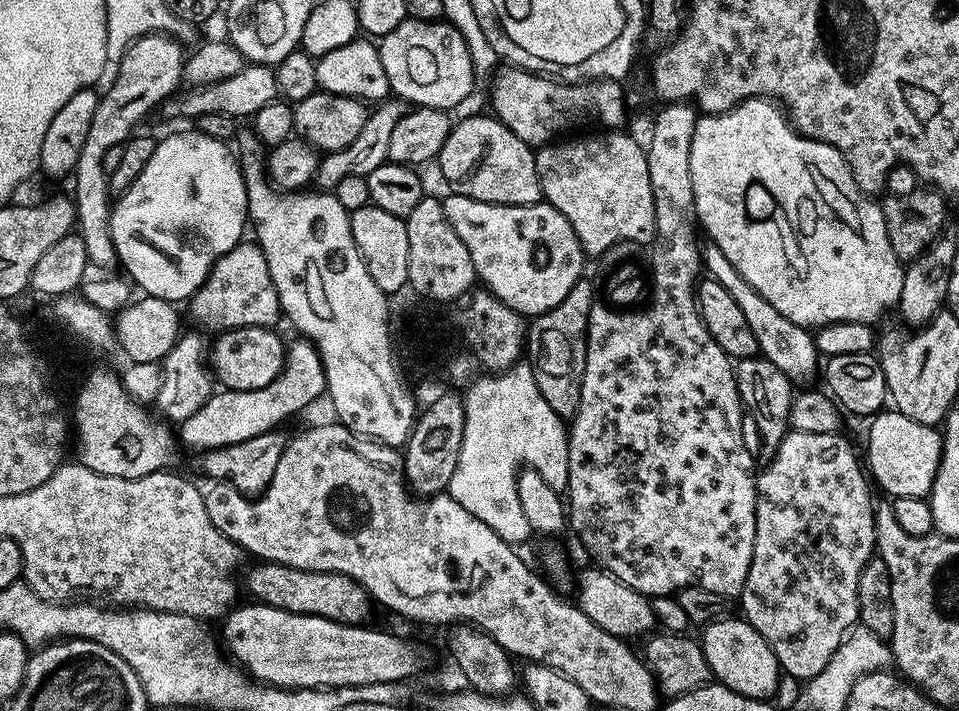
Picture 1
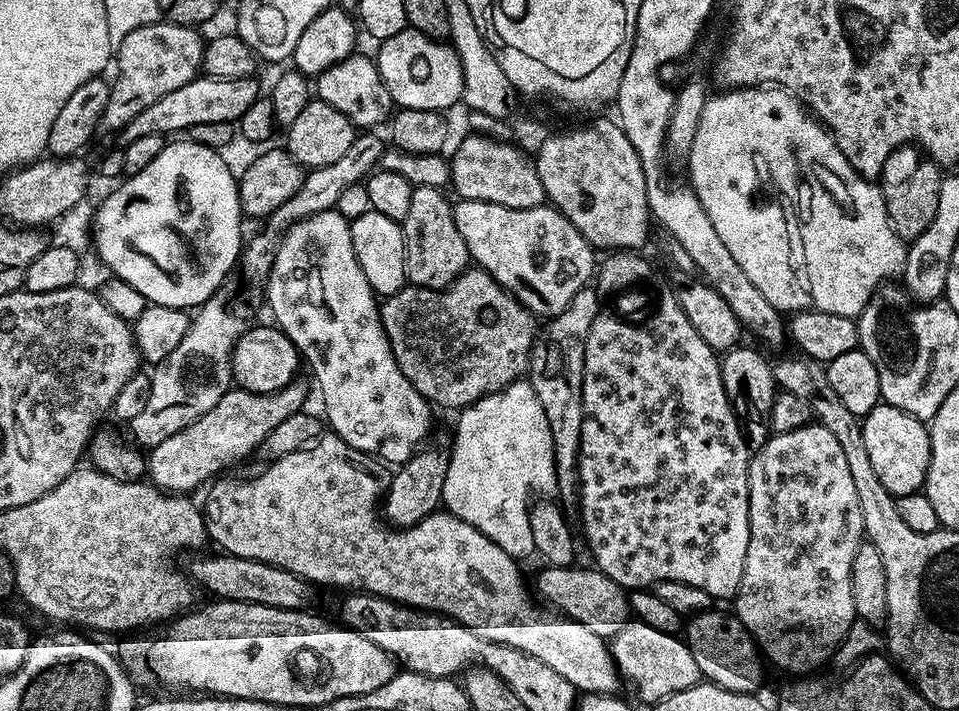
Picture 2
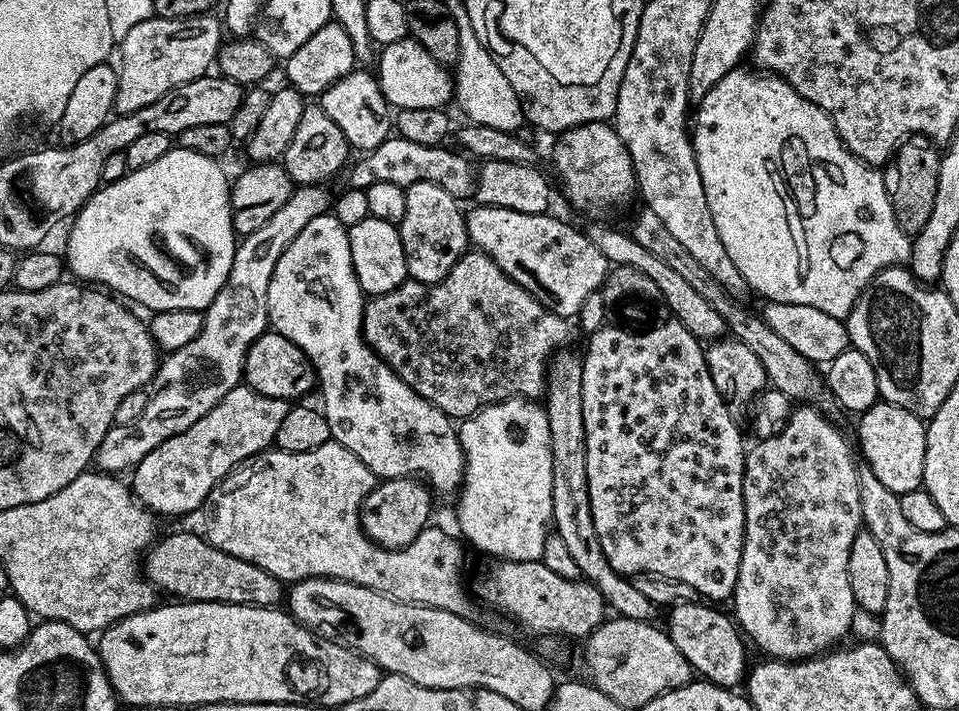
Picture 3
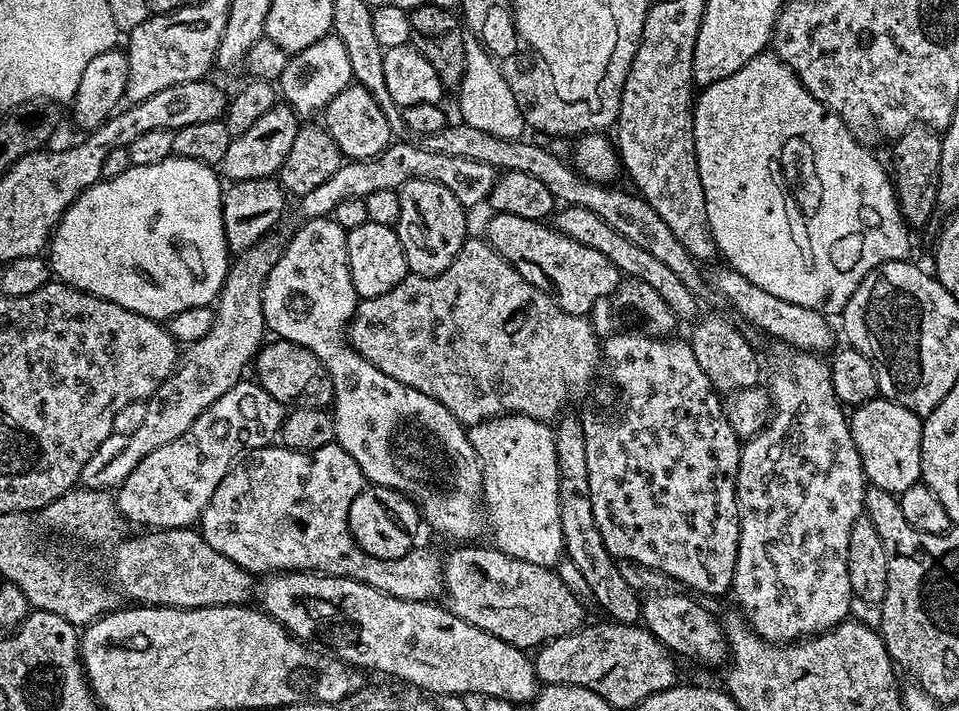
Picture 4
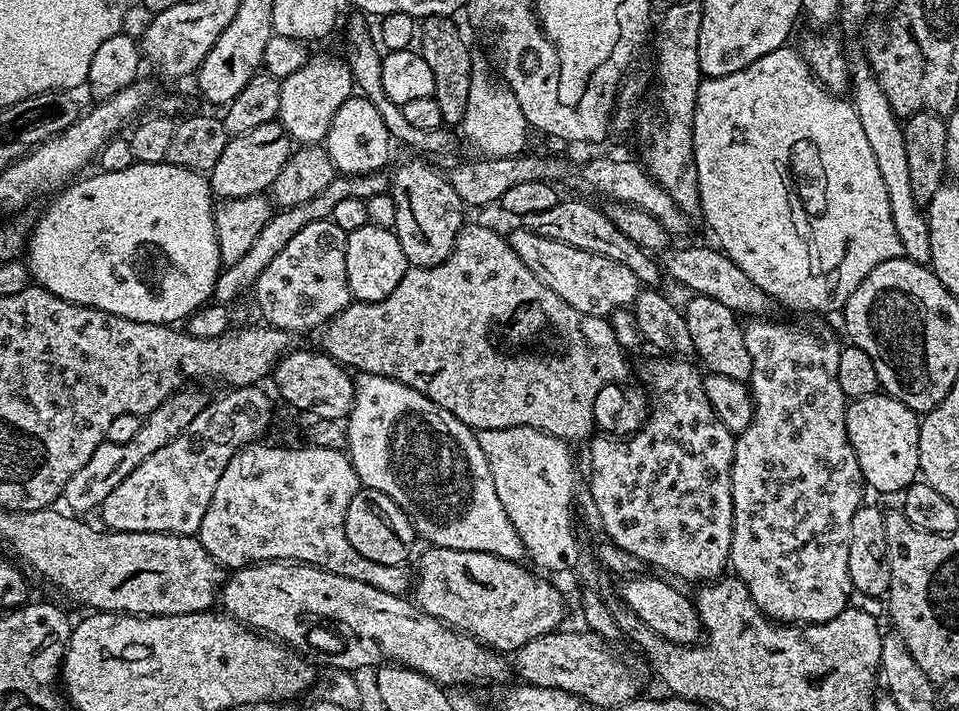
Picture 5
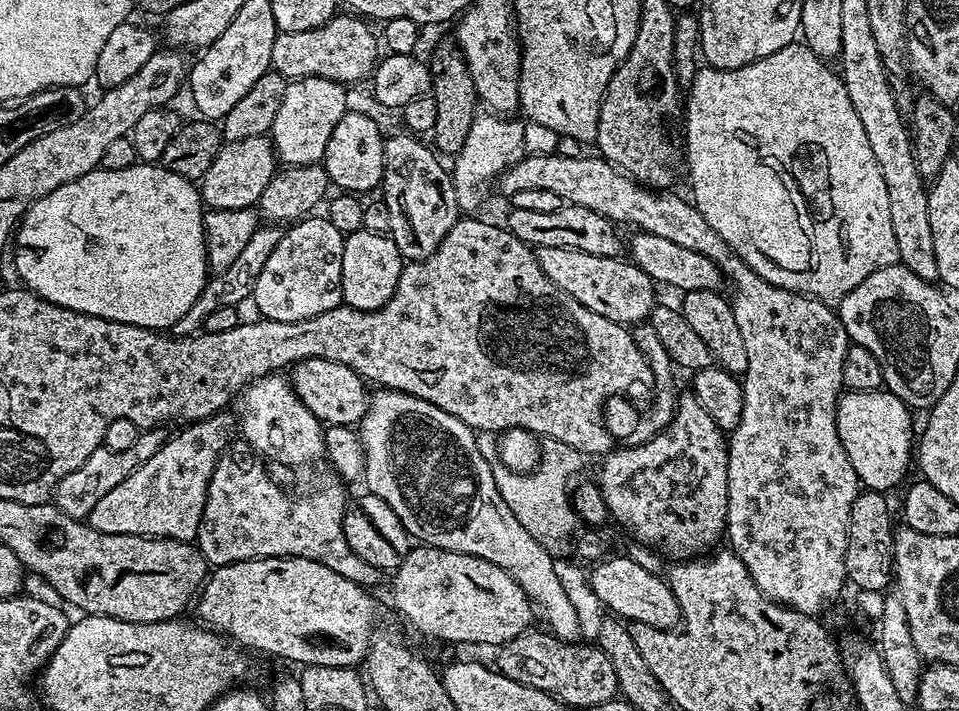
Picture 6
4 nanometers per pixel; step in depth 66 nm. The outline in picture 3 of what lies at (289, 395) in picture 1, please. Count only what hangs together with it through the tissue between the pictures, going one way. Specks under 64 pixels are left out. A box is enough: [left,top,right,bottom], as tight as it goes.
[130,386,289,517]

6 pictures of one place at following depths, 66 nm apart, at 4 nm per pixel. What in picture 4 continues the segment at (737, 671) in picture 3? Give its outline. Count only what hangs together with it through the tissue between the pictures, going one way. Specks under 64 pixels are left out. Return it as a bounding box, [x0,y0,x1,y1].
[642,592,729,665]

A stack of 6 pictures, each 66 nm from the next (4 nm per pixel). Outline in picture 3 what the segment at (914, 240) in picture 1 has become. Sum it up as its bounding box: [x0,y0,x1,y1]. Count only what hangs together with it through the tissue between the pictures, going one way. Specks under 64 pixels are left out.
[883,134,940,234]

